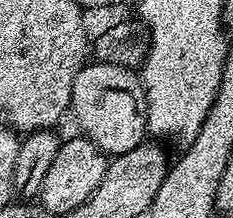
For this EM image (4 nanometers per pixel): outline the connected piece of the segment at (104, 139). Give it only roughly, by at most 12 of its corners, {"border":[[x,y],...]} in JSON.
{"border":[[86,62],[71,115],[105,156],[146,142],[136,70]]}

